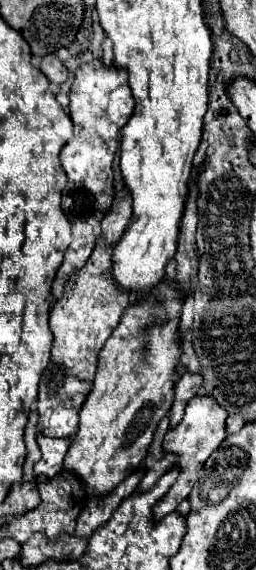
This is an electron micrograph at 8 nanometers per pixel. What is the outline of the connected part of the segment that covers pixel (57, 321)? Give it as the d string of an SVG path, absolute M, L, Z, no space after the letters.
M131 196L115 198L109 212L105 214L101 228L103 234L95 244L95 250L87 264L77 270L69 282L65 284L63 296L55 302L49 316L49 328L53 332L53 350L51 360L55 366L61 366L65 370L63 386L57 388L57 396L51 398L51 372L45 372L41 384L39 384L39 428L45 436L57 436L57 438L69 438L77 432L77 418L79 410L85 402L85 394L89 394L97 370L97 356L103 348L105 340L111 336L111 332L117 328L125 308L131 304L129 294L121 292L117 288L117 282L113 282L113 246L121 240L121 234L125 232L125 226L131 218Z

